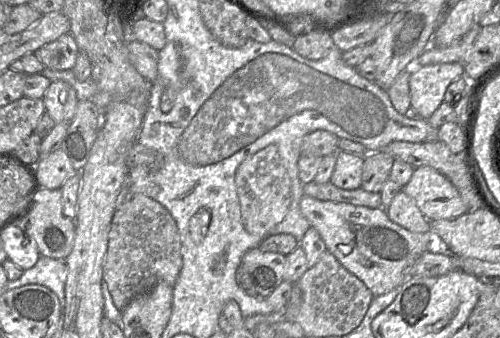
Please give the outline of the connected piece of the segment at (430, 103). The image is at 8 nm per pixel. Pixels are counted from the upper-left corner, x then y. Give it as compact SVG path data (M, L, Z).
M416 59L410 63L407 70L410 72L410 104L417 111L419 116L426 120L444 101L444 94L448 86L464 76L464 66L458 62L417 65Z

